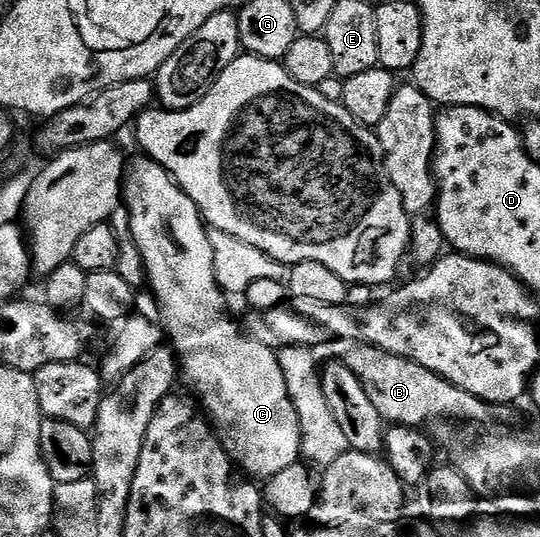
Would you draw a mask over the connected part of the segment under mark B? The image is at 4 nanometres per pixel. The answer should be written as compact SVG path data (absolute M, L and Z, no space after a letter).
M338 340L331 343L331 350L331 357L335 361L346 364L350 372L358 376L362 388L366 388L366 396L370 396L374 408L378 408L385 423L424 428L437 420L451 420L461 424L460 422L484 422L488 418L489 403L422 368L422 364L394 356L366 342Z

